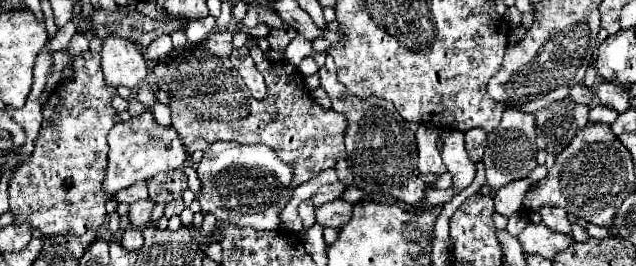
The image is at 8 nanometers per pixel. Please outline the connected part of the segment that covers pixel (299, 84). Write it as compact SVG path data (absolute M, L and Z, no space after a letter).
M215 31L197 45L175 49L165 59L161 59L153 69L157 85L163 91L167 91L171 99L169 105L173 111L173 127L179 133L179 139L181 143L185 143L185 149L189 153L205 151L215 141L237 141L237 143L249 143L249 145L263 143L271 147L283 163L293 163L293 189L305 183L305 179L311 179L313 175L317 175L319 171L327 167L335 167L339 159L346 159L347 152L343 145L343 133L347 127L345 115L333 109L319 107L309 95L303 75L299 73L297 67L293 67L291 63L283 59L281 61L261 59L259 71L267 83L267 97L263 101L257 101L249 95L249 89L243 87L243 81L237 75L231 75L231 63L229 63L231 49L233 49L233 43L223 43L223 31Z

